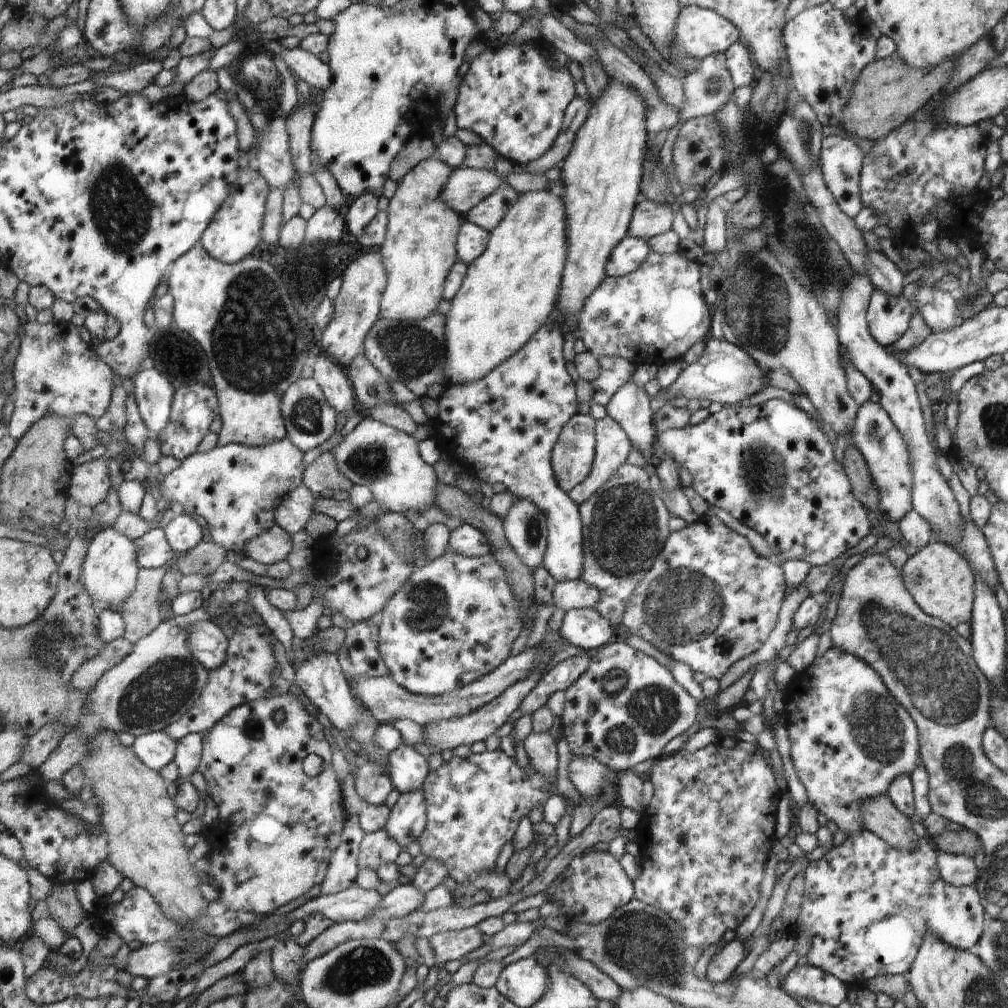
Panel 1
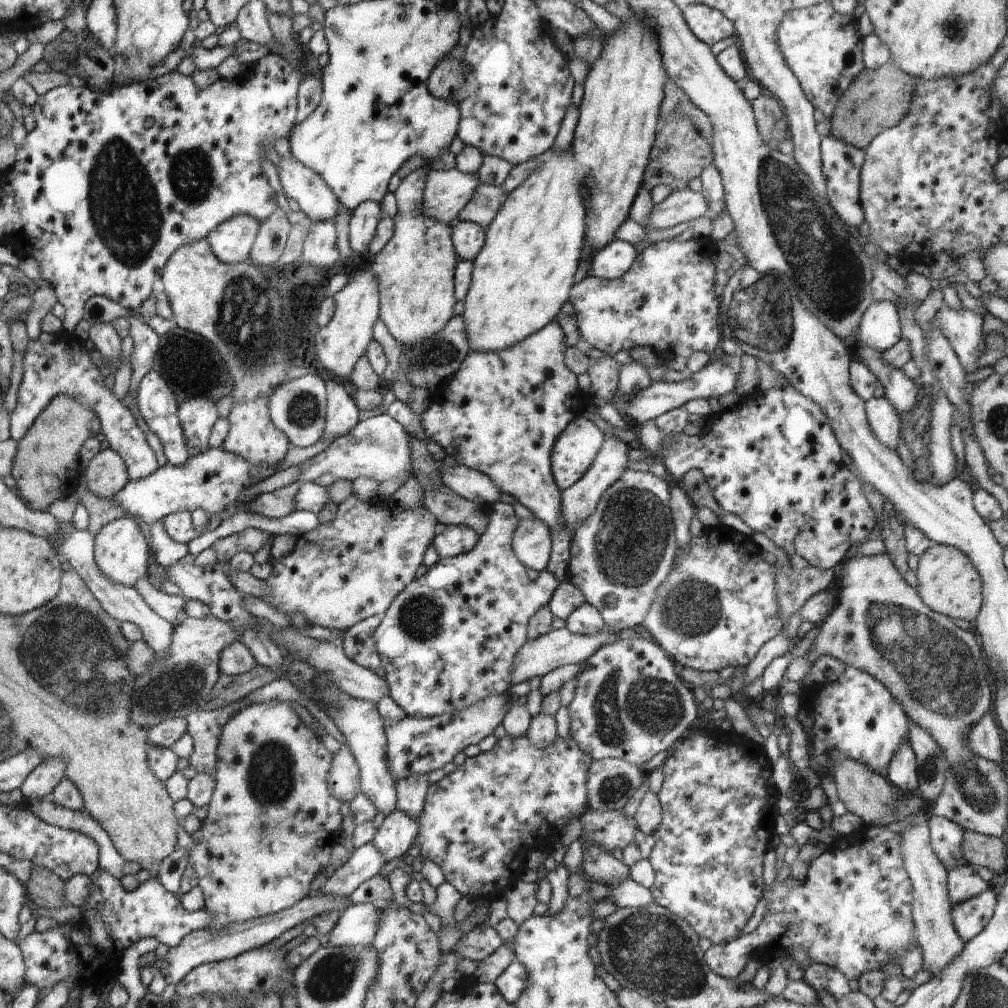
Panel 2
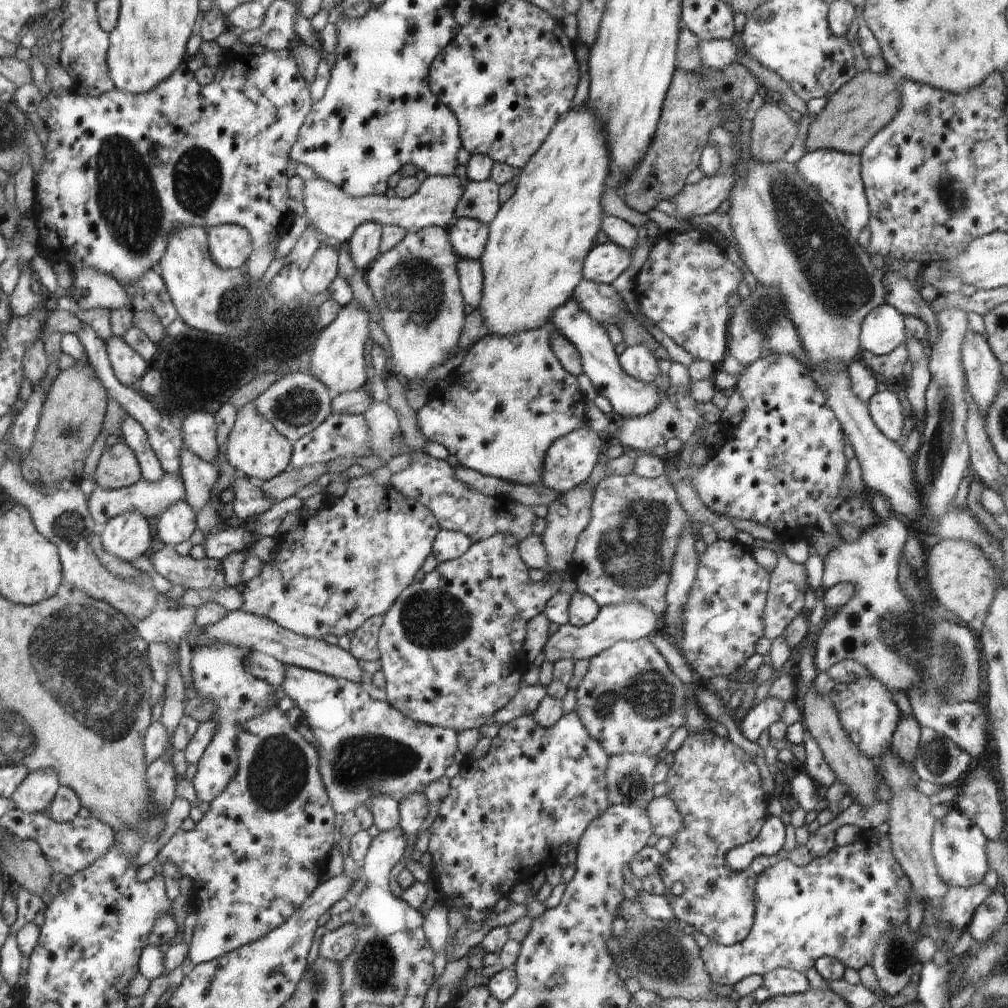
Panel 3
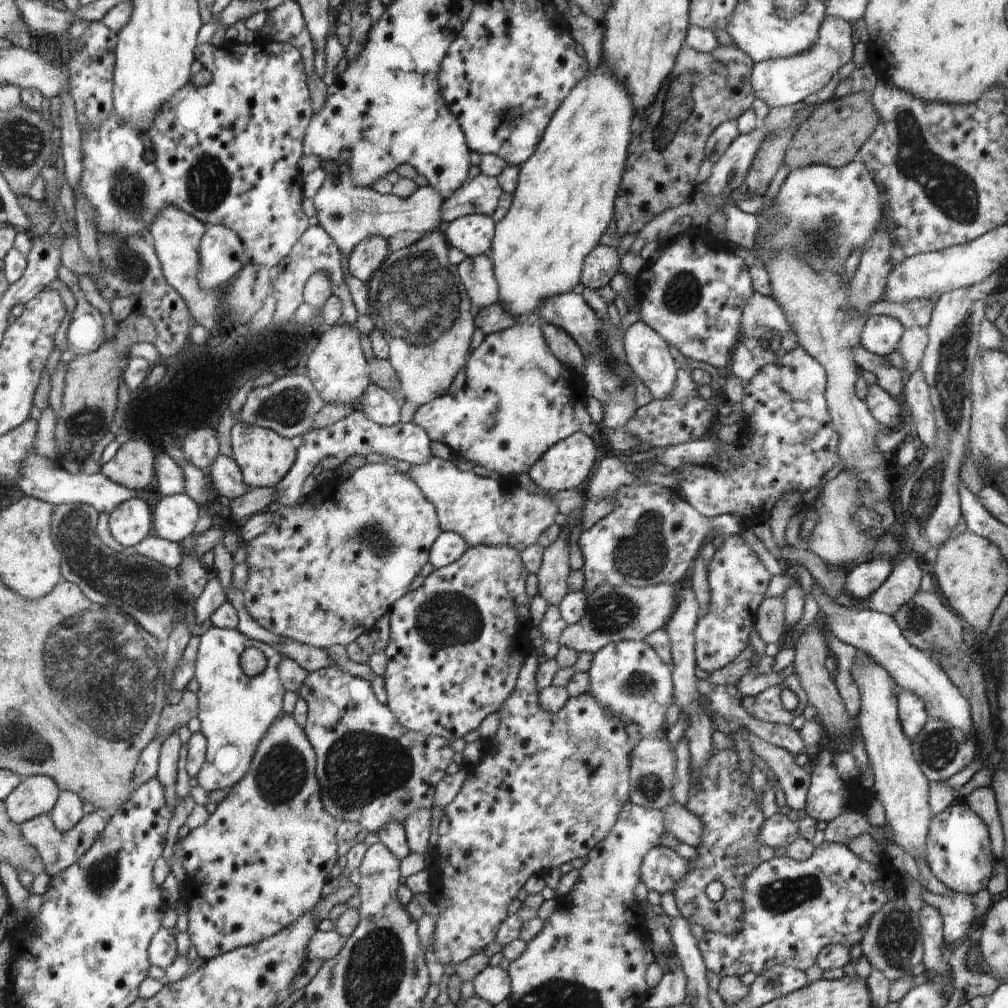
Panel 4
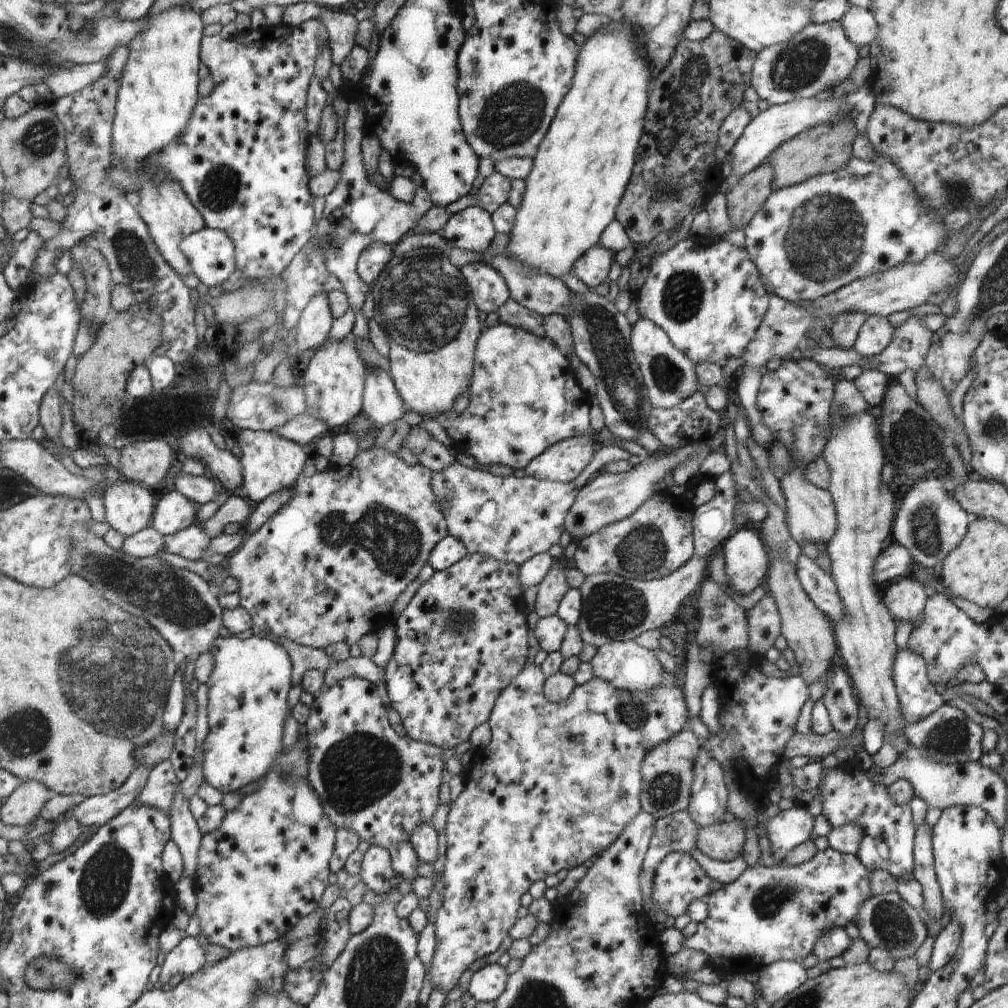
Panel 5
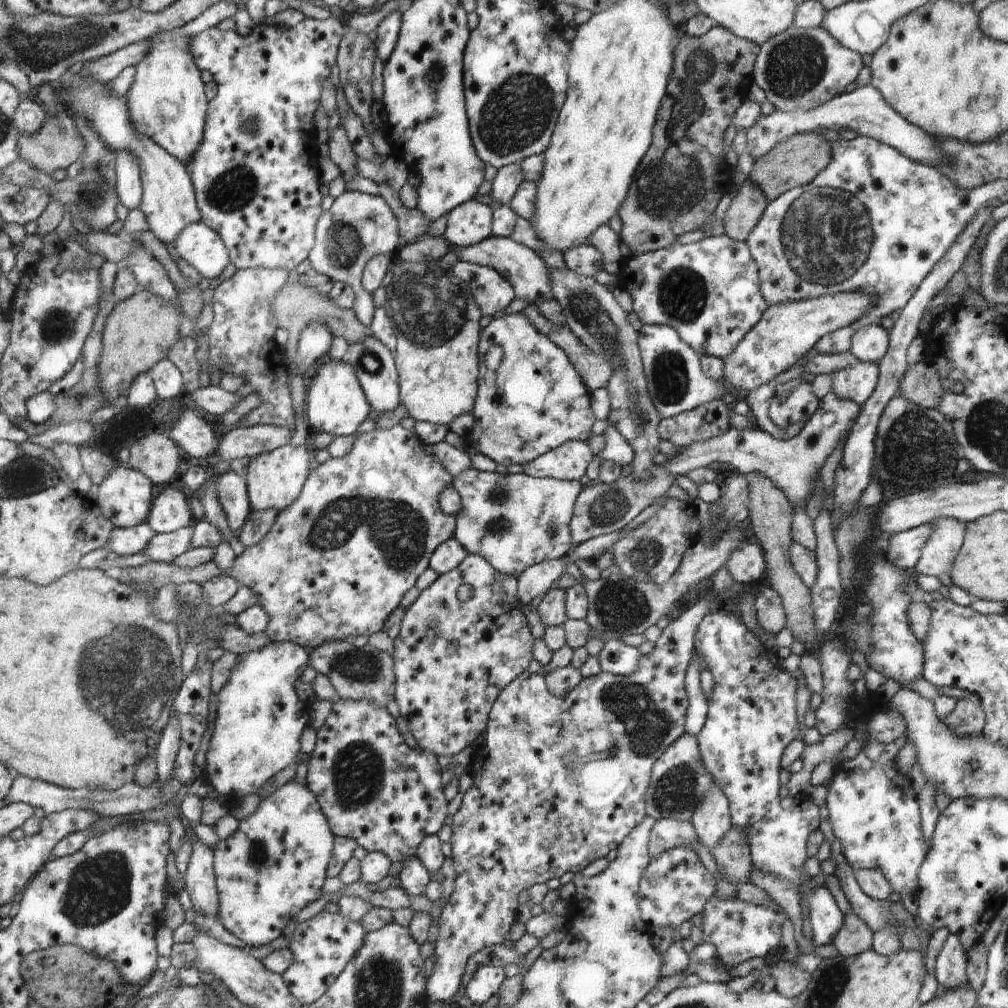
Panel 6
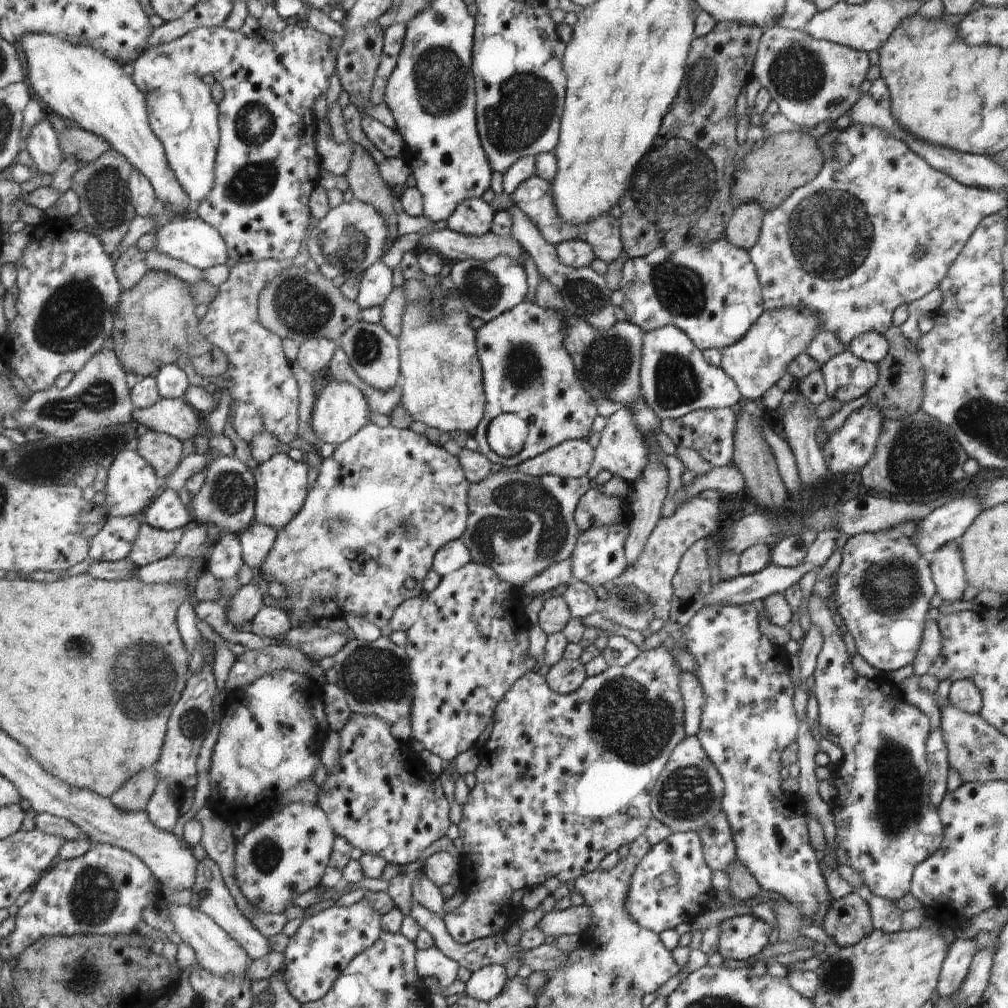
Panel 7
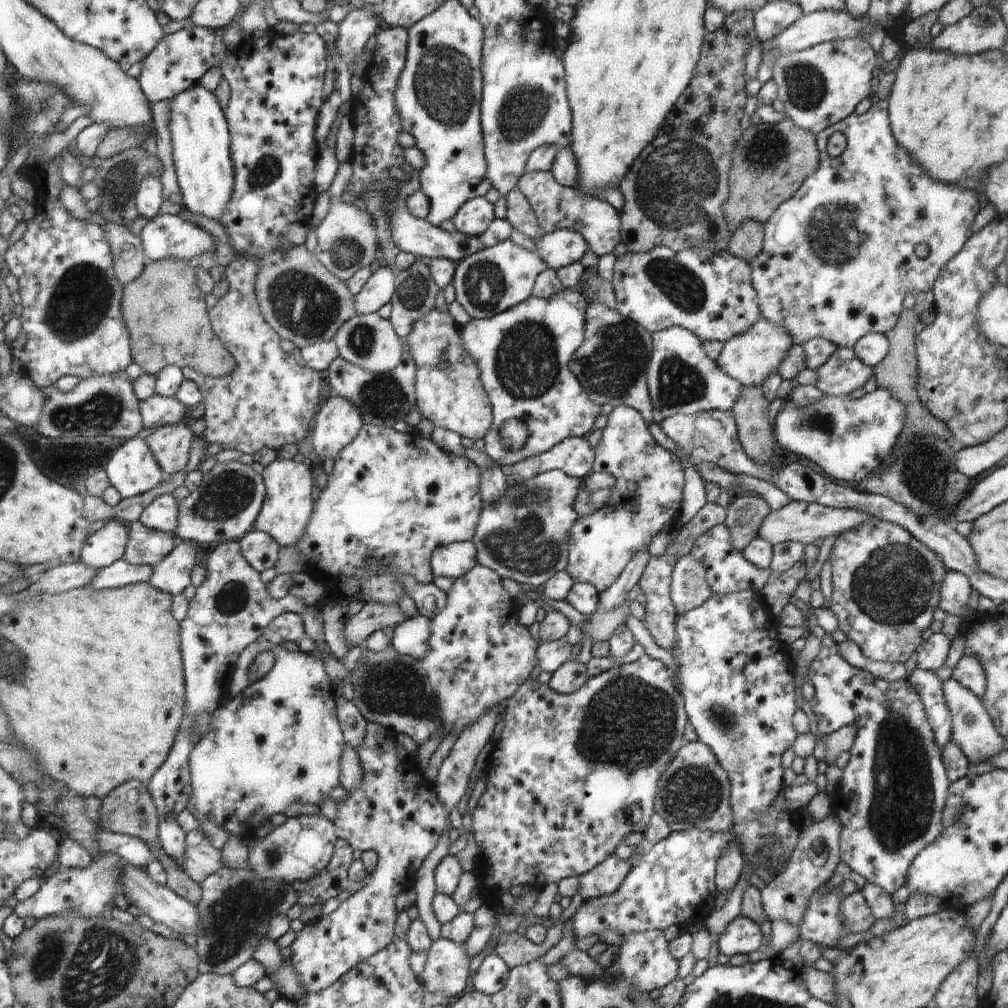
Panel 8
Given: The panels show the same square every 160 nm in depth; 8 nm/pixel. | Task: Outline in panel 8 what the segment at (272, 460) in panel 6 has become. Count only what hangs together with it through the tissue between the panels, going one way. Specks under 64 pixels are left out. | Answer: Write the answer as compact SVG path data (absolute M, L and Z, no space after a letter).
M274 459L261 474L265 481L265 500L254 528L267 532L279 546L296 546L308 527L315 505L312 500L312 472L294 459Z

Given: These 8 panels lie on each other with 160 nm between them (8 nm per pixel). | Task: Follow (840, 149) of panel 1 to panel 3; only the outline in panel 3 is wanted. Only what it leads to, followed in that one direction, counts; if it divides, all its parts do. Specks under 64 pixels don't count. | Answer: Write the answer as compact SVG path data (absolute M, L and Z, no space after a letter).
M818 149L806 152L795 164L799 173L809 182L825 201L835 210L837 219L858 234L869 224L868 196L864 180L860 180L860 156L836 149Z

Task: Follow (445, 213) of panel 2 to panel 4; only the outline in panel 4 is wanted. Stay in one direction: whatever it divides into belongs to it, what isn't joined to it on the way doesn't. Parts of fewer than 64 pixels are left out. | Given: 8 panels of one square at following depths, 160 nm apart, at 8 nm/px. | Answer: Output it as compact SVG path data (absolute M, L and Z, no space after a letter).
M347 152L342 154L339 166L326 175L323 185L313 198L316 209L316 223L328 233L328 236L342 252L350 254L351 250L354 250L358 244L369 236L378 235L387 240L387 238L393 237L396 233L402 231L416 231L422 235L426 234L426 232L432 232L440 224L440 208L443 208L446 198L434 187L430 185L418 187L414 194L411 194L408 198L398 198L394 193L381 194L372 187L362 188L356 186L349 177L349 171L347 170L347 158L349 155Z

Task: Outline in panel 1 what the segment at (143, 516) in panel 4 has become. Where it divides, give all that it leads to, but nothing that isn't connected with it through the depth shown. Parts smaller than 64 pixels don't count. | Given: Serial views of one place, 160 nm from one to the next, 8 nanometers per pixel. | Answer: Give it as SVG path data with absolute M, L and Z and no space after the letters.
M114 526L106 527L90 539L85 562L81 568L81 583L93 598L97 612L108 607L118 607L133 594L137 576L142 568L137 563L136 541L129 540Z

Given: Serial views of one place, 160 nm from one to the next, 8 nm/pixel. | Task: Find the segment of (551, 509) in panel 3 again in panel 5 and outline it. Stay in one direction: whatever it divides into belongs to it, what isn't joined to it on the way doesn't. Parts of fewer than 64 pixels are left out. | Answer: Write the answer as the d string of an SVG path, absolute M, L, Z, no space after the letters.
M555 561L547 575L538 583L535 611L539 618L557 614L558 605L568 592L564 570Z

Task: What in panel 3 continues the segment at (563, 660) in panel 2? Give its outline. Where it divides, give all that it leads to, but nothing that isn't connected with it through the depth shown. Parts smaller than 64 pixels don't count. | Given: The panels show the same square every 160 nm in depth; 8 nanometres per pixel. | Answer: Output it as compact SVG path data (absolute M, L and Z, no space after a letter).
M639 602L601 607L599 616L588 625L575 627L568 622L559 626L558 630L546 639L540 659L553 664L564 659L572 659L574 662L590 660L612 645L616 645L618 641L635 641L648 636L650 632L655 632L658 617L649 607Z

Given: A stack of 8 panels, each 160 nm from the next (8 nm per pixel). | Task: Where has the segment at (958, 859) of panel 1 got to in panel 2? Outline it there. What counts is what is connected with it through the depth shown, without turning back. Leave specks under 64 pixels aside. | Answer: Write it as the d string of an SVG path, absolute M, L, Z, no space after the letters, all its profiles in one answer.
M954 865L948 870L949 898L952 905L959 904L962 901L968 901L969 898L977 896L986 887L990 886L984 882L972 865Z

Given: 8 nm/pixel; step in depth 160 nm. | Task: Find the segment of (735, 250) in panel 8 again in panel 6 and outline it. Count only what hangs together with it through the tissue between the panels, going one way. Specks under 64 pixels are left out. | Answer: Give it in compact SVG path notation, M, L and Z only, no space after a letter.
M746 179L737 192L738 194L728 206L723 222L726 228L725 234L730 239L745 242L769 203L760 188L754 186L749 179Z

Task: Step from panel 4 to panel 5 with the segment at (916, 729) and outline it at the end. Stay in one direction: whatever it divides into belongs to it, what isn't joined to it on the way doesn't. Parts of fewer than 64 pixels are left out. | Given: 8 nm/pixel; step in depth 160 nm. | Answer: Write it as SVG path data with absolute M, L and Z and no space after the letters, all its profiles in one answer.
M901 649L895 659L893 678L906 723L924 720L944 703L932 685L923 656L914 651Z

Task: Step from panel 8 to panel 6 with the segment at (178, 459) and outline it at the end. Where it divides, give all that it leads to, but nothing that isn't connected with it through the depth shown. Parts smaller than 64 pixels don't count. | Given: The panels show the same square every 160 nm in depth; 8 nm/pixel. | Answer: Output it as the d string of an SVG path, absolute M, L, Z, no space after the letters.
M153 433L136 440L122 460L146 474L154 484L171 484L178 458L177 444L162 434Z

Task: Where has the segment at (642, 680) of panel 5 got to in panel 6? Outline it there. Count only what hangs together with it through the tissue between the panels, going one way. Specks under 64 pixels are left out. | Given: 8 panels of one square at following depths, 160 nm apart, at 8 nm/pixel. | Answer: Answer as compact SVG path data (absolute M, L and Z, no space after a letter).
M613 638L605 640L605 646L598 656L600 668L603 672L625 676L634 674L641 661L641 652L634 646Z

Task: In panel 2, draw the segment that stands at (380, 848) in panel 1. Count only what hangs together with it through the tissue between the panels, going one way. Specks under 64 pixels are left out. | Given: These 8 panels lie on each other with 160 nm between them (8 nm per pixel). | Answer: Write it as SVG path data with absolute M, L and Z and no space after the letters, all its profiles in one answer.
M372 842L363 844L355 848L349 859L327 878L319 892L349 897L364 881L378 875L386 862Z

